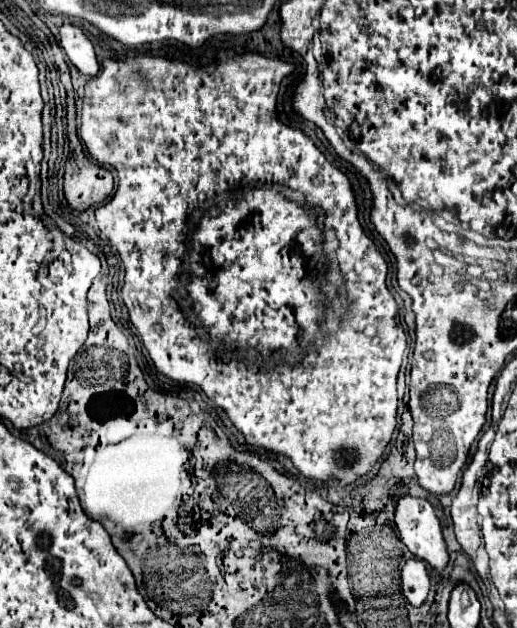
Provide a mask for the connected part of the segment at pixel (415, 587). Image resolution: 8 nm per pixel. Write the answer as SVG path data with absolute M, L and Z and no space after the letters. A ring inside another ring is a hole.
M410 559L402 567L402 593L414 605L422 607L426 603L430 591L430 577L426 571L426 563L420 559Z

